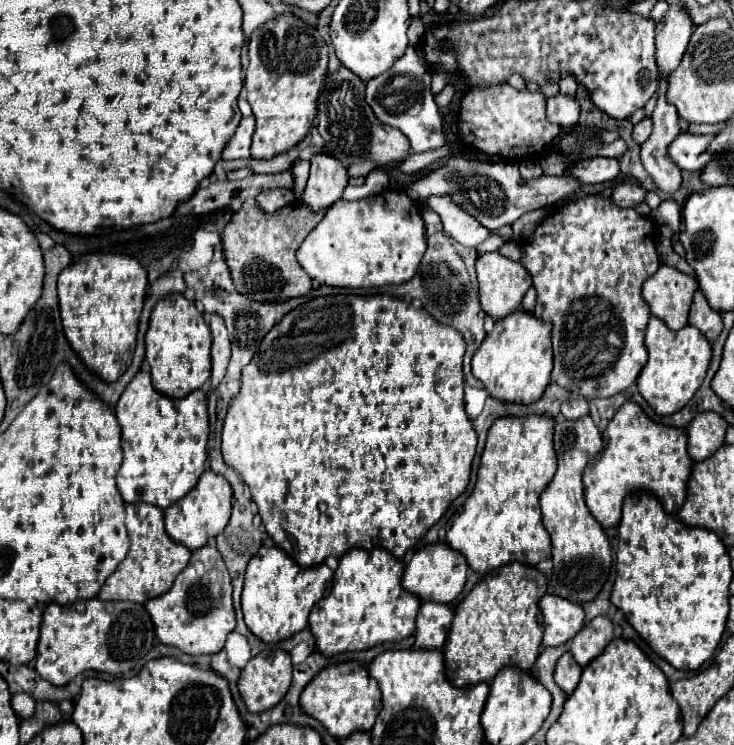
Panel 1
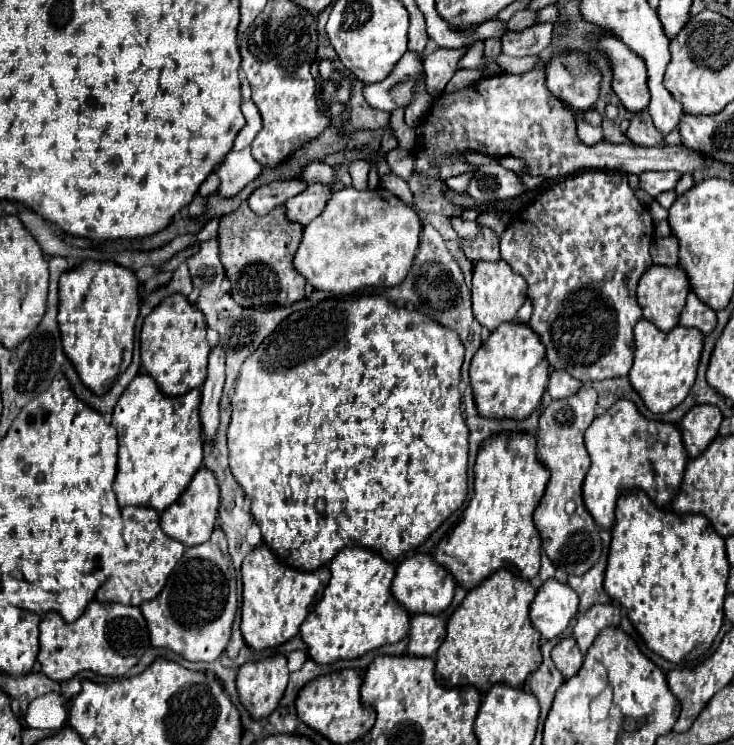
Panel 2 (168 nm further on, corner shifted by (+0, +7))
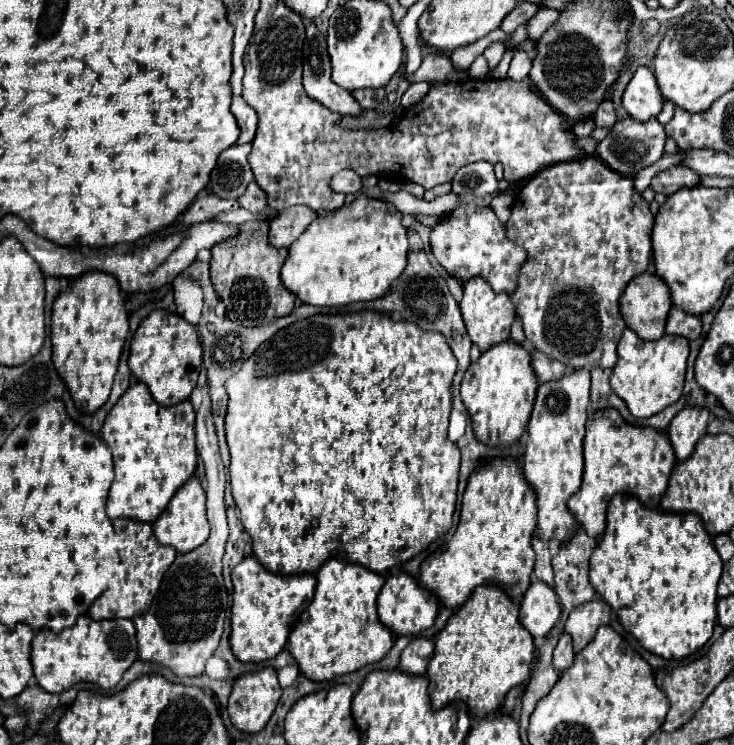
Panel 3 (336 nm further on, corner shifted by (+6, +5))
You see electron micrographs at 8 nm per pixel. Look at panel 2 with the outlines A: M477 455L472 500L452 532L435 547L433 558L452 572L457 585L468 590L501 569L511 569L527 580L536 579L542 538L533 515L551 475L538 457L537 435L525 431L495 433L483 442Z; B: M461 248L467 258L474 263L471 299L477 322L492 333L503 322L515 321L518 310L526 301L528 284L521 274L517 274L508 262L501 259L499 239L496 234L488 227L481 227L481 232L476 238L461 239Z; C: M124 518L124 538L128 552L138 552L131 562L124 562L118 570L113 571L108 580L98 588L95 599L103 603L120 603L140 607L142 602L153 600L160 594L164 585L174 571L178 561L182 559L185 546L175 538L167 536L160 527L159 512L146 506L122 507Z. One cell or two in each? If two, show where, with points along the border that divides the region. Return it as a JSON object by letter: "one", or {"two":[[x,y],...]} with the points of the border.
{"A":"one","B":{"two":[[501,259],[487,260],[473,262]]},"C":"one"}

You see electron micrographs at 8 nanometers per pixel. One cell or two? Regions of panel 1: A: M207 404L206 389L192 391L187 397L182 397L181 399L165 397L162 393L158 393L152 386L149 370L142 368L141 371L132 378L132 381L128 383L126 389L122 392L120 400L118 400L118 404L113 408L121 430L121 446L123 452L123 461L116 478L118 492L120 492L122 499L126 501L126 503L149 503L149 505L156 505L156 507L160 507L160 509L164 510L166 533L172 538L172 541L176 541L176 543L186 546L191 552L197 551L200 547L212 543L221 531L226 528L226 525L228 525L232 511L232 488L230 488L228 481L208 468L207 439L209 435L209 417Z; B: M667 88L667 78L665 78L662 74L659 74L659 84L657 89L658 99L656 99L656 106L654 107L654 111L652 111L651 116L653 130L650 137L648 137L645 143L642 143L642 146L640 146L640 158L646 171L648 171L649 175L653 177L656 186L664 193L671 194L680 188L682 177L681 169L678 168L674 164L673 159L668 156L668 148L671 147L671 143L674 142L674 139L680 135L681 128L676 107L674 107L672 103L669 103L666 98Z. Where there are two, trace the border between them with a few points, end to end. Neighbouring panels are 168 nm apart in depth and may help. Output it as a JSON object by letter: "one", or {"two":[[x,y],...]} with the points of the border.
{"A":{"two":[[207,466],[194,486],[164,510]]},"B":"one"}

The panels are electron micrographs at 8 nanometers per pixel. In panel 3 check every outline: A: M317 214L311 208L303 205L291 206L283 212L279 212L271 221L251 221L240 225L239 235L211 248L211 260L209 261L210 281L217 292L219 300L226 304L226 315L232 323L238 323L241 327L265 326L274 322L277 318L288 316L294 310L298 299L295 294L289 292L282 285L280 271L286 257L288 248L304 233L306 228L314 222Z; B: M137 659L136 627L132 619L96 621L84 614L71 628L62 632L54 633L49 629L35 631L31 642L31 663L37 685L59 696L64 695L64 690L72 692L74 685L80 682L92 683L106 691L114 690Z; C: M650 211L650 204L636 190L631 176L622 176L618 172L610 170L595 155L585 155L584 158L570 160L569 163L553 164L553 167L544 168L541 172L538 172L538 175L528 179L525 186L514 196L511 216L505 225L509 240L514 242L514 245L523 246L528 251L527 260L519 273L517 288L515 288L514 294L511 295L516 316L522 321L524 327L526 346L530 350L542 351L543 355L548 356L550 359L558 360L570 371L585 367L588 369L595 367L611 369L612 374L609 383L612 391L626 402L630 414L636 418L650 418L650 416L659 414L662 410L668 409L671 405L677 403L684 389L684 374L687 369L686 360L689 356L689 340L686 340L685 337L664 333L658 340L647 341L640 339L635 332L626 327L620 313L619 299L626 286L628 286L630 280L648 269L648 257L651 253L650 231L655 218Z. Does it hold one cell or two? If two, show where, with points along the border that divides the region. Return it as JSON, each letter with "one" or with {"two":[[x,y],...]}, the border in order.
{"A":{"two":[[269,221],[268,241],[274,247],[285,247],[287,249]]},"B":"one","C":{"two":[[626,327],[617,342],[616,361],[611,369]]}}

